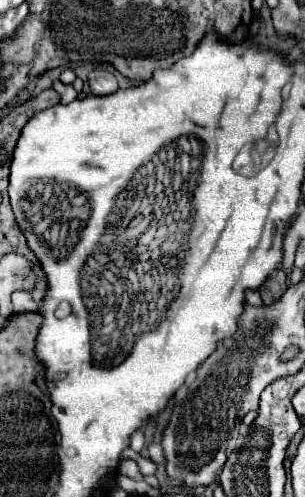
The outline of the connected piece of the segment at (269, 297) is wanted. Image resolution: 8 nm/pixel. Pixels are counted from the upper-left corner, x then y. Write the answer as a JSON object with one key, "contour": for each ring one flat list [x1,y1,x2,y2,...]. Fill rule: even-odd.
{"contour":[[281,270,271,272,271,276,267,276,265,284,259,290,259,294,263,298,263,304,269,304,269,302,277,300,285,292,285,288,287,288,287,284,285,284,285,272,281,272]]}

